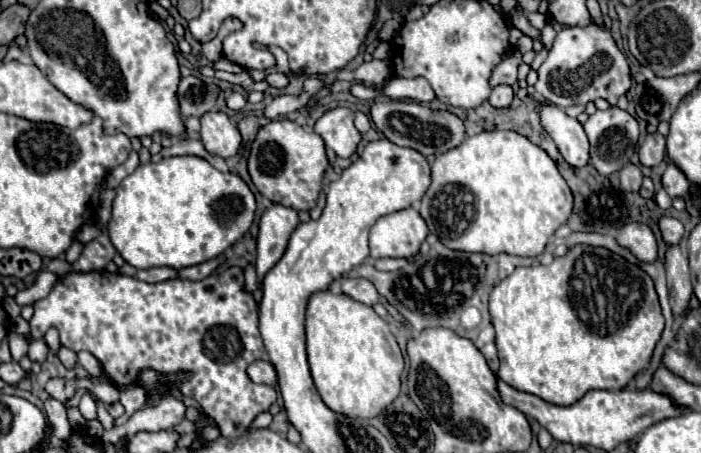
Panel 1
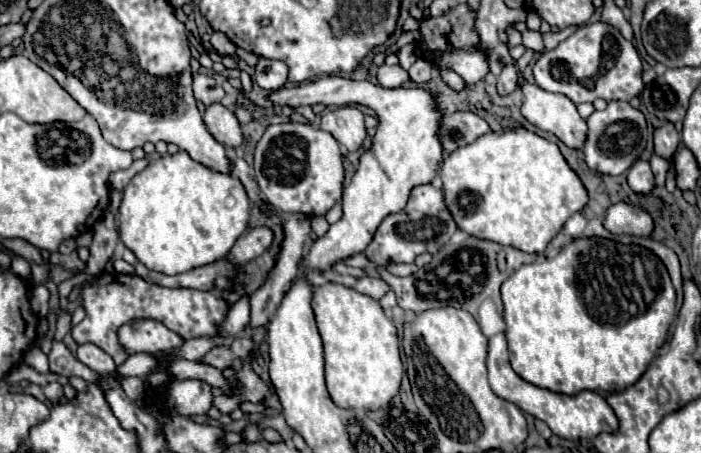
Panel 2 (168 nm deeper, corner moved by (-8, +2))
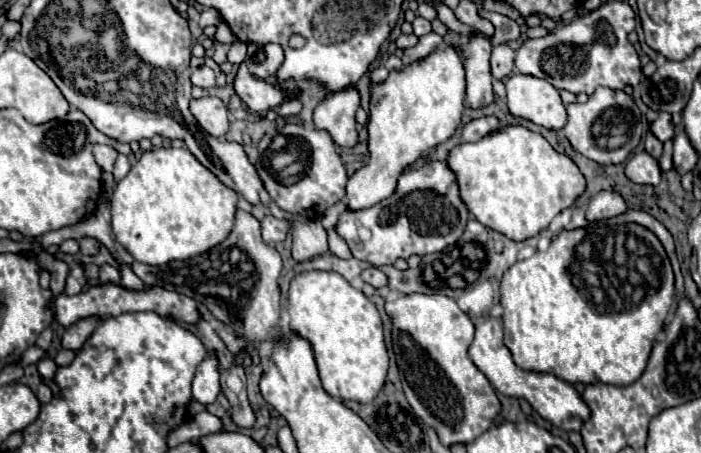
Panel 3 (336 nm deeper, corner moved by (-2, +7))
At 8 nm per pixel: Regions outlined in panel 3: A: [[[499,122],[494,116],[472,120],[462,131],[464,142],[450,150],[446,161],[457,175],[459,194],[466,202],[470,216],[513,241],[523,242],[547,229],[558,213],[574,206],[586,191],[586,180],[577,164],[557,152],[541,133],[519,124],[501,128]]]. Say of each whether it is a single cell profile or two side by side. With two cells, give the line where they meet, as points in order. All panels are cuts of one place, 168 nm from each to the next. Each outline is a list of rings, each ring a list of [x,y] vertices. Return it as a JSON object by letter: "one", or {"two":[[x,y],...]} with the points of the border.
{"A":{"two":[[500,128],[477,140],[464,142]]}}

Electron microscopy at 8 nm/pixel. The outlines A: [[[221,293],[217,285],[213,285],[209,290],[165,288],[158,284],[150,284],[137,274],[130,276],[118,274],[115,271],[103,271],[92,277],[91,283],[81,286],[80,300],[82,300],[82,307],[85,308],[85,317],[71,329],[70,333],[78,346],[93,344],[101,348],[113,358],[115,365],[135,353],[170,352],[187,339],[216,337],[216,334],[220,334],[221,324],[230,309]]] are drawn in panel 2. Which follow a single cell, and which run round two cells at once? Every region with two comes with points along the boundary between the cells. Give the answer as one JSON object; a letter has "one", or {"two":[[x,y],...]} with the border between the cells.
{"A":{"two":[[183,340],[160,321],[133,319],[118,330],[118,341],[130,354]]}}

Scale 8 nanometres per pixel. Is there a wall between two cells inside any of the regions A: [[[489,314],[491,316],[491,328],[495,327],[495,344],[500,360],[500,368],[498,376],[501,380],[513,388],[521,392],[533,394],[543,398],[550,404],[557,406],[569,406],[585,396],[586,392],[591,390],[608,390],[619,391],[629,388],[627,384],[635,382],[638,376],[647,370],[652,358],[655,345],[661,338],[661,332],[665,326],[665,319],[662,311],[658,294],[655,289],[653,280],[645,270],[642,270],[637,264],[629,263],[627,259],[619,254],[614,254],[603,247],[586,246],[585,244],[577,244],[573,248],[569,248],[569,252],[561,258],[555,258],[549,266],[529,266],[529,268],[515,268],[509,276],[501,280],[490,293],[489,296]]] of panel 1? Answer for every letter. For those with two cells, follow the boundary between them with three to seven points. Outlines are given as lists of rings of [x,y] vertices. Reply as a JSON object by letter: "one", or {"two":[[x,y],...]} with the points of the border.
{"A":"one"}

